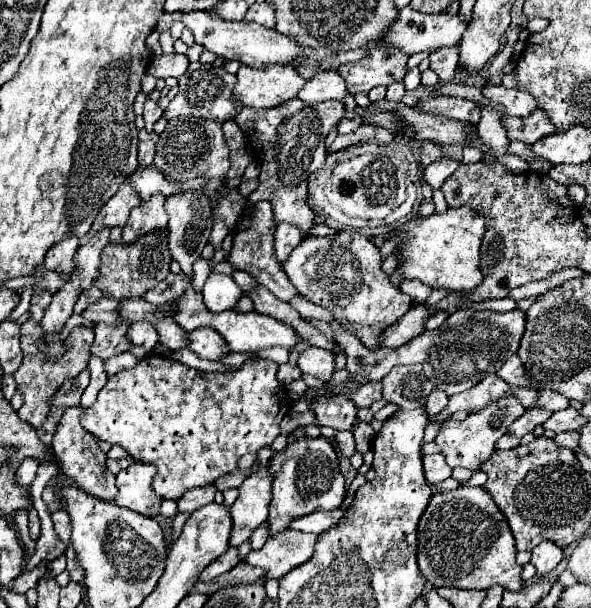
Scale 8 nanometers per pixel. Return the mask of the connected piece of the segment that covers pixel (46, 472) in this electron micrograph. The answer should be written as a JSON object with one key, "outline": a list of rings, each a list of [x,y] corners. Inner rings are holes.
{"outline":[[[51,461],[41,463],[41,465],[39,465],[39,471],[37,471],[37,477],[35,477],[33,485],[31,485],[31,497],[41,497],[45,485],[47,485],[49,479],[55,477],[55,475],[59,475],[59,467],[57,467],[55,463],[51,463]]]}

